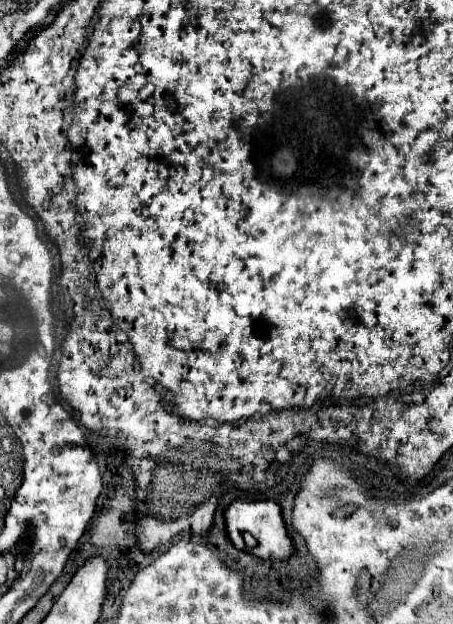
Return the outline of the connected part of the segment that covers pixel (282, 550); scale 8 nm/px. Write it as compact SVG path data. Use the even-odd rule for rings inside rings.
M232 501L226 511L224 511L224 521L226 521L226 531L230 541L238 547L238 549L246 549L246 541L244 541L244 533L250 533L256 539L256 555L262 559L286 559L292 553L292 541L286 533L284 521L282 521L282 513L280 507L274 501Z

